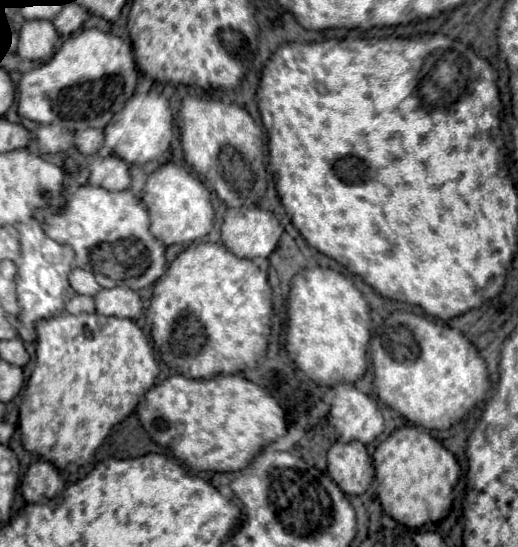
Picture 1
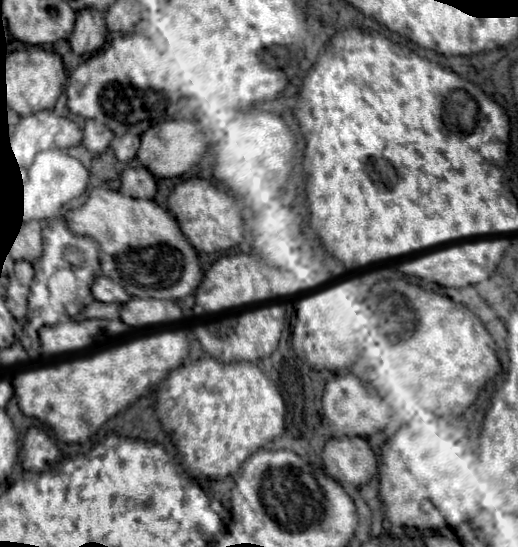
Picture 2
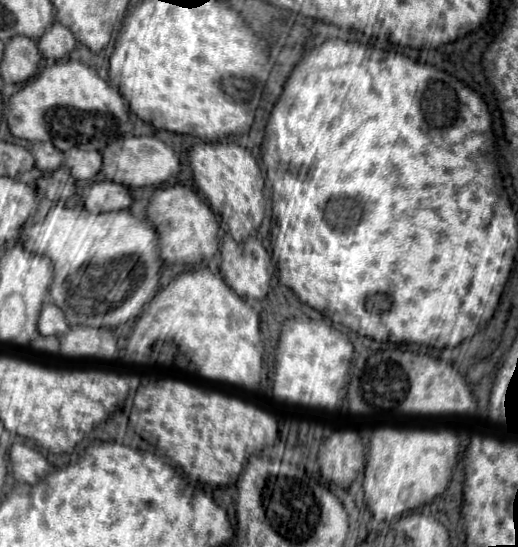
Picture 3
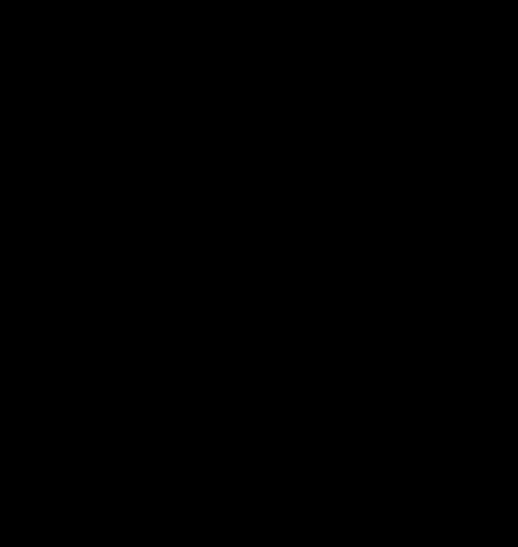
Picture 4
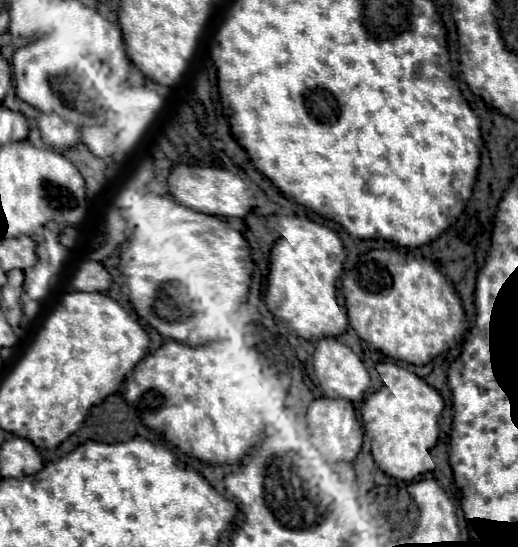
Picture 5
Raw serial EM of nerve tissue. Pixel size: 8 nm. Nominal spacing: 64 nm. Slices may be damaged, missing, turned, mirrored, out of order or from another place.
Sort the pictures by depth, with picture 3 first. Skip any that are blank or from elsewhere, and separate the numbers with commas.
3, 2, 1, 5

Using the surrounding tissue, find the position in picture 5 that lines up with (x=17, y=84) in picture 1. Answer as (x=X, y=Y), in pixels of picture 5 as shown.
(x=11, y=63)

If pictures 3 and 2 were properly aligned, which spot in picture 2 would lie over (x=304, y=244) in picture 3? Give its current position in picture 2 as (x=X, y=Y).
(x=343, y=191)

